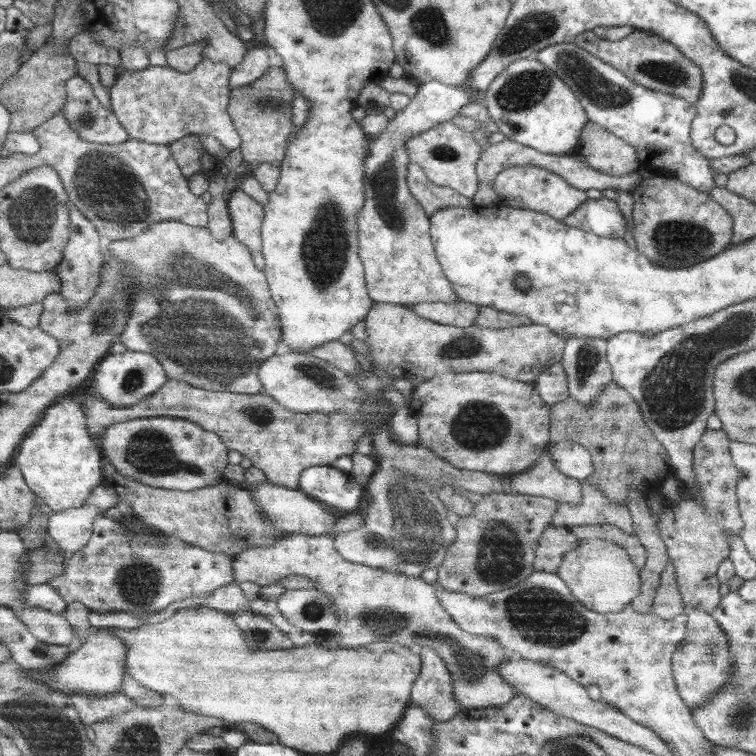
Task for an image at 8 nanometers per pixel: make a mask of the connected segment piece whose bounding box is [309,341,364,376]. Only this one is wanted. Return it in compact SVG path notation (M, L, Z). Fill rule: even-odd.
M339 341L325 342L320 346L314 347L309 354L333 364L344 373L350 374L350 376L364 372L351 345L346 345Z

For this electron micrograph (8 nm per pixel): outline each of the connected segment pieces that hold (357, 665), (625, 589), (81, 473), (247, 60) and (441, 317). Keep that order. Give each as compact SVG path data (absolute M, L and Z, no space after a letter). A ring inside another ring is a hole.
M290 533L285 535L281 540L273 542L268 546L255 546L250 550L245 550L233 556L233 583L240 584L242 582L254 582L260 586L277 584L278 580L284 580L284 578L292 575L299 575L305 577L308 581L316 583L316 591L322 591L324 595L330 597L330 601L334 603L334 611L336 611L336 617L338 617L338 624L334 632L336 636L336 643L338 647L336 649L324 648L318 644L307 645L304 647L293 647L288 650L258 650L253 651L244 644L244 638L240 634L240 630L230 613L222 612L220 610L212 610L212 608L184 608L178 610L175 614L172 614L171 618L164 620L158 624L146 624L139 626L135 629L121 629L118 627L109 627L109 632L112 635L116 635L120 641L124 641L124 645L128 647L125 660L125 672L131 674L136 682L139 682L142 686L145 686L148 690L153 690L161 694L165 699L167 697L177 701L177 704L186 711L186 713L194 713L196 715L204 715L208 717L215 717L224 722L226 726L228 724L250 722L260 725L270 732L273 732L279 740L282 746L289 746L290 748L302 751L305 753L330 753L334 750L338 750L342 746L342 742L350 736L350 734L372 734L376 736L388 732L390 728L398 724L402 719L404 711L410 705L411 688L416 678L420 676L421 671L421 659L418 653L411 651L410 648L402 646L402 644L420 644L422 646L428 646L432 648L440 659L445 662L449 673L451 674L451 685L453 686L453 695L455 701L461 709L480 710L481 712L486 709L494 707L501 707L505 705L509 700L512 700L517 694L517 690L508 684L500 675L497 669L498 663L509 661L515 656L506 652L504 647L500 647L500 643L492 637L478 637L471 632L462 630L456 622L446 613L446 610L440 606L438 598L434 594L434 588L431 584L426 584L422 578L406 577L404 575L398 575L397 573L388 573L379 568L372 568L366 565L360 565L353 562L348 562L342 558L342 555L336 550L333 537L329 535L306 535L302 533Z
M603 538L581 539L578 546L564 554L556 575L564 580L578 602L596 613L624 611L624 607L640 595L639 568L624 547Z
M67 397L55 402L43 412L43 416L33 426L29 435L23 438L12 461L21 470L30 490L40 497L55 513L83 505L90 491L104 482L103 459L100 447L95 446L88 434L87 418L83 408L78 402Z
M255 42L249 44L242 62L232 68L229 78L230 88L240 88L258 80L266 74L269 66L271 66L270 58L266 50L264 50L264 44Z
M457 300L452 304L445 302L423 302L412 305L412 310L422 318L448 326L464 328L475 324L479 305Z

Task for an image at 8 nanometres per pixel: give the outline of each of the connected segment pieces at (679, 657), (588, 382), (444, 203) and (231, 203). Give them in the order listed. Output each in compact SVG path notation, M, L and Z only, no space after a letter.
M691 609L687 614L687 634L678 650L672 654L672 672L677 691L685 702L686 708L692 710L704 706L703 704L727 685L731 677L730 641L726 633L716 623L711 614L704 610Z
M573 336L565 341L561 363L568 381L569 396L574 397L582 406L591 404L595 398L599 397L599 393L613 382L606 351L607 339L604 338L587 338L587 336L577 338L577 336Z
M413 163L408 164L407 185L412 196L430 216L444 207L472 207L471 198L457 193L453 188L443 187L428 180L425 173Z
M236 188L230 193L227 207L232 219L233 236L251 250L256 268L264 270L261 236L263 206L243 190Z

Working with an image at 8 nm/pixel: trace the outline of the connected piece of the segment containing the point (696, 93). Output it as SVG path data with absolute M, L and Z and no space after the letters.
M634 29L634 32L626 38L610 41L607 38L598 37L593 31L586 31L577 34L572 42L612 65L616 70L620 70L636 84L659 90L664 94L672 94L676 98L682 98L684 102L690 102L692 106L700 100L703 89L701 70L676 46L664 40L660 34Z

